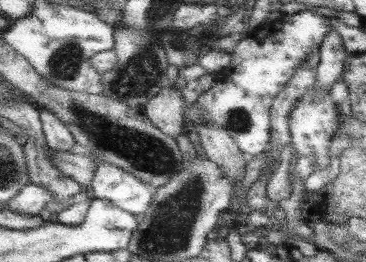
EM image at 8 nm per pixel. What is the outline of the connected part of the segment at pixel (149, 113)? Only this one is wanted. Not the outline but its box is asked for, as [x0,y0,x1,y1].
[142,88,183,138]

